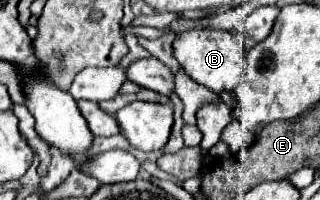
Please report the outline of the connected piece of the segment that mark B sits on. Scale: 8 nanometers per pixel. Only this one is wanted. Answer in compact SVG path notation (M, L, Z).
M194 29L176 35L172 53L180 63L180 69L196 83L208 87L214 93L232 91L246 73L246 51L228 31L216 29Z

